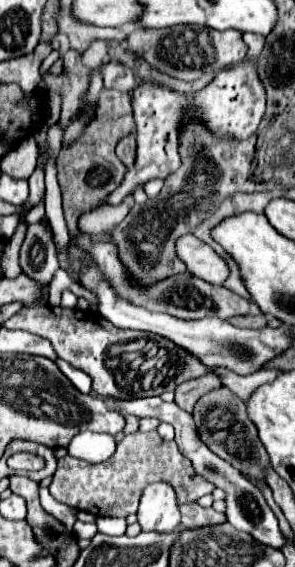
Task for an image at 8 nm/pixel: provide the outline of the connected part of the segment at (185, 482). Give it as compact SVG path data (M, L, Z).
M157 432L127 434L117 444L117 452L101 464L89 464L71 456L61 458L49 492L57 502L63 502L77 510L85 510L95 516L125 518L137 510L137 502L141 498L143 488L159 480L169 482L175 488L179 504L195 502L197 498L213 492L213 484L209 484L203 476L195 474L191 462L177 450L177 444L165 442Z

